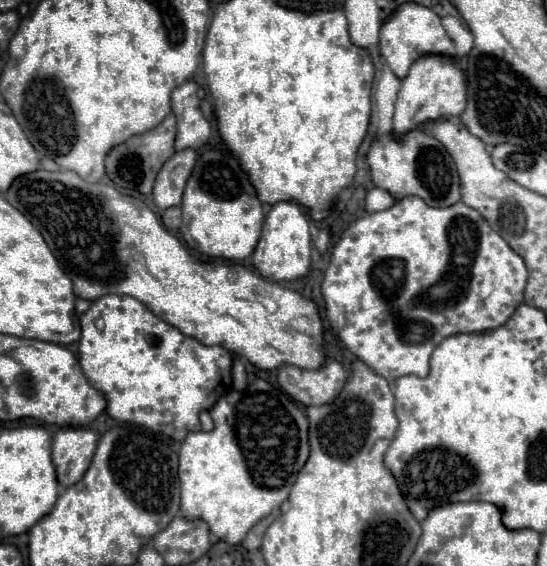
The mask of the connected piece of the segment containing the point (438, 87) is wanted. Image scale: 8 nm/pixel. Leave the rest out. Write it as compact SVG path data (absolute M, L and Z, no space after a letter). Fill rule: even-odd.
M424 54L410 66L408 76L402 80L402 88L400 88L398 100L396 100L392 132L396 138L400 138L408 130L418 128L422 122L460 116L460 112L464 108L466 108L464 70L458 66L458 62L452 56Z

